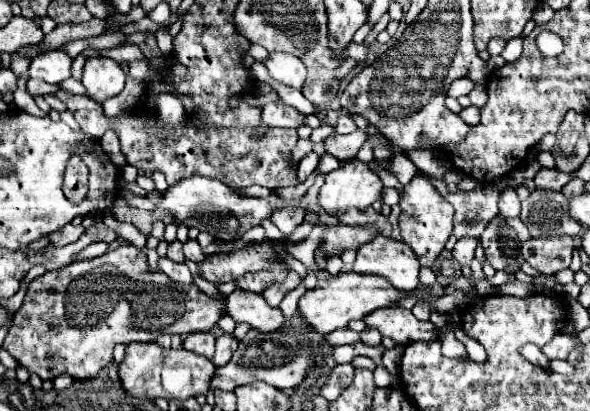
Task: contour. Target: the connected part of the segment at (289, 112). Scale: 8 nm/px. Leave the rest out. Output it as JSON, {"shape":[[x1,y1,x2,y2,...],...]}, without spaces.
{"shape":[[283,100,279,102,271,102,263,106,263,120,261,126,253,130,253,138,259,140,265,136,265,132,269,128,299,128,305,126,305,114,301,114,297,108,287,106]]}

